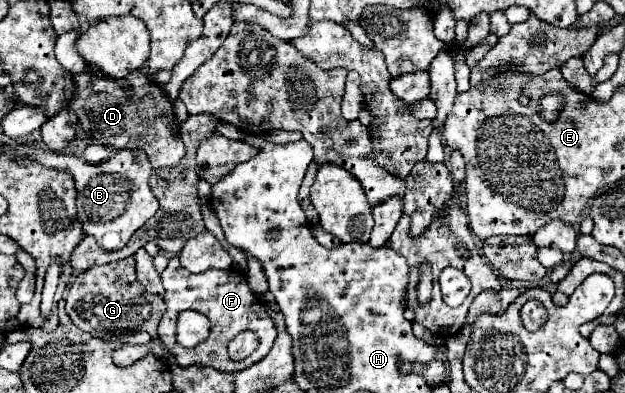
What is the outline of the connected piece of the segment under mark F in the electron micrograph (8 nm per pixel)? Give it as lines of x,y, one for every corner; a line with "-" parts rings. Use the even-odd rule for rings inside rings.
171,257
167,269
161,273
161,281
163,281
163,287
165,287
163,301
167,305
163,317
174,317
174,320
172,318
171,320
161,320
158,327
158,335
161,343
165,345
165,349
169,349
173,353
177,365
181,365
181,367
207,365
207,367
213,367
217,371
231,373
231,371
239,371
239,369
245,369
245,367
261,361
269,353
269,349
273,347
273,341
277,337
275,325
273,325
271,317
267,315
265,307
261,305
259,297
249,289
245,277
239,275
237,271
233,271
233,269
225,269
225,271
221,271
221,269
209,269
209,271
205,271
201,275
193,275
193,273
189,273
187,269
183,269
179,265
177,257
-
188,309
205,313
209,317
209,321
211,321
211,333
209,333
207,341
201,343
199,347
193,347
193,349
181,347
175,338
176,313
-
241,331
253,331
253,333
257,333
259,347
247,359
233,361
227,355
227,343
235,335
239,335

